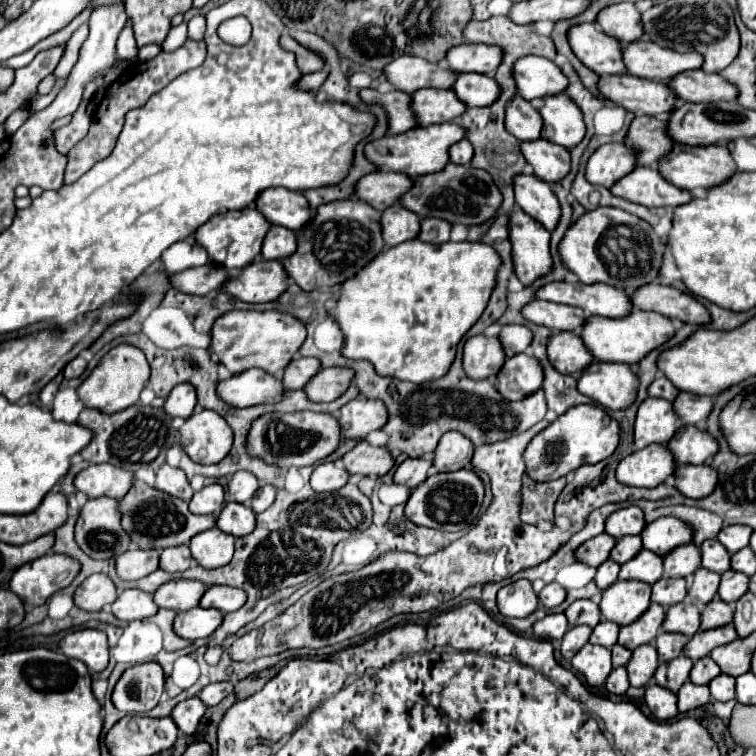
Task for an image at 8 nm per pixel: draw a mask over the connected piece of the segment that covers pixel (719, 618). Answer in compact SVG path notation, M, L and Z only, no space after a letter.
M720 598L712 600L708 608L702 610L702 626L700 630L712 630L720 626L728 626L734 620L734 604L724 604Z

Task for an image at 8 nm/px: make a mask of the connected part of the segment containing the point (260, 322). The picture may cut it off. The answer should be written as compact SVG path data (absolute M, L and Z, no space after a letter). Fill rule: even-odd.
M230 310L220 320L216 320L212 328L212 354L232 372L240 374L248 368L262 368L274 376L280 376L284 368L290 364L294 354L306 340L306 324L292 314L268 310Z

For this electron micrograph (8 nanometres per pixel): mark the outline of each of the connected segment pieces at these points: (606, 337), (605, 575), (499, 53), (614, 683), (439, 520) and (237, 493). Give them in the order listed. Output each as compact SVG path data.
M634 310L626 318L602 318L592 316L582 326L582 338L592 356L600 362L620 362L620 364L638 364L652 350L666 344L676 334L674 324L666 316L658 316L656 312L640 312Z
M606 560L604 564L598 566L598 572L596 572L596 586L600 590L608 588L610 584L614 584L618 580L618 572L620 572L620 564L614 562L614 560Z
M460 44L448 50L446 62L448 66L458 72L478 72L490 74L494 72L504 58L504 50L490 44Z
M614 668L614 672L606 680L606 690L612 694L626 694L628 690L628 672L626 668Z
M458 470L452 474L432 474L424 484L412 490L412 496L406 504L406 518L418 526L458 532L470 528L478 516L484 498L484 484L472 470Z
M240 470L232 476L230 484L228 484L228 494L234 502L240 502L240 504L248 504L252 500L252 496L256 494L258 490L258 478L252 474L252 472L246 472L246 470Z

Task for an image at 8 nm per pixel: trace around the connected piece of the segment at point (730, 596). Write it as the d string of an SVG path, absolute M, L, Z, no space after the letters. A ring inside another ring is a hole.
M728 570L722 576L720 588L718 588L718 596L724 602L736 602L736 600L740 600L748 592L748 582L750 582L748 576L738 574L734 570Z

